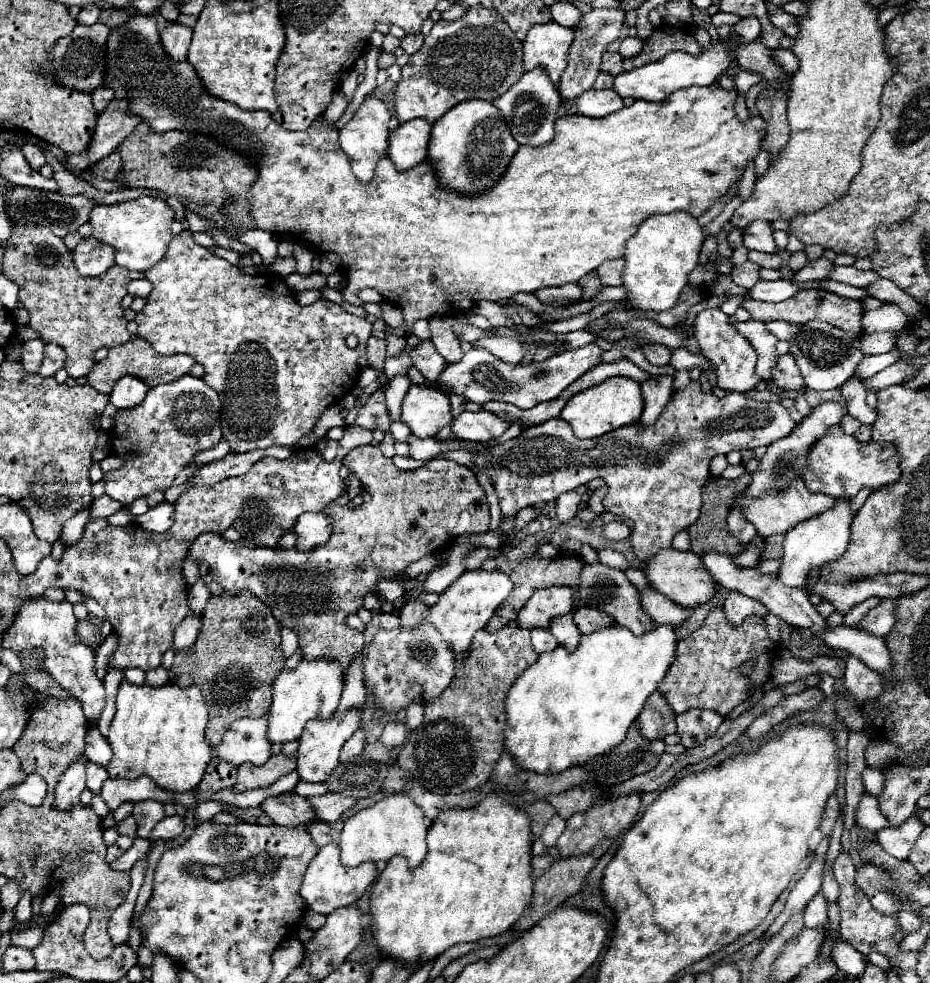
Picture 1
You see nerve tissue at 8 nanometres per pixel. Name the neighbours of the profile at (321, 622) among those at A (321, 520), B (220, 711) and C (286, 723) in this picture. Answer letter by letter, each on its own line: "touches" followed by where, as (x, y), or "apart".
A: touches (319, 545)
B: touches (260, 601)
C: touches (328, 660)

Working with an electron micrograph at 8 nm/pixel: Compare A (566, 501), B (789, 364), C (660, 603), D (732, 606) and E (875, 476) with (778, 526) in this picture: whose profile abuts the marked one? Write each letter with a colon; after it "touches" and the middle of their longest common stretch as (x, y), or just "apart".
A: apart
B: apart
C: apart
D: apart
E: touches (817, 492)

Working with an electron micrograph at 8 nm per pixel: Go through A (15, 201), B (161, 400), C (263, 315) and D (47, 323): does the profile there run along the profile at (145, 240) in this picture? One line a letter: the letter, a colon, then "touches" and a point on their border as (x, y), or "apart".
A: touches (89, 213)
B: apart
C: touches (161, 257)
D: touches (129, 269)

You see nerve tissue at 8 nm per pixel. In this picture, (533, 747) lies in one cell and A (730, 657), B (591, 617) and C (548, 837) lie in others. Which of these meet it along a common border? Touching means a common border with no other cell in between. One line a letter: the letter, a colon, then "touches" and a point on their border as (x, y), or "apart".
A: touches (669, 667)
B: touches (598, 629)
C: apart

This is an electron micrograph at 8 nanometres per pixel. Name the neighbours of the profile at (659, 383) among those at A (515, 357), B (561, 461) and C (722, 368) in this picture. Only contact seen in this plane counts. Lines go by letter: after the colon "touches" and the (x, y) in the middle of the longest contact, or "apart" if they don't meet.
A: apart
B: touches (659, 415)
C: apart

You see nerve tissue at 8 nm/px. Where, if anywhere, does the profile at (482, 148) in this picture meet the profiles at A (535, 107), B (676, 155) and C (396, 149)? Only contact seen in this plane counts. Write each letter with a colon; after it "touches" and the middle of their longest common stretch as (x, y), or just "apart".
A: touches (505, 123)
B: touches (469, 194)
C: touches (428, 142)

